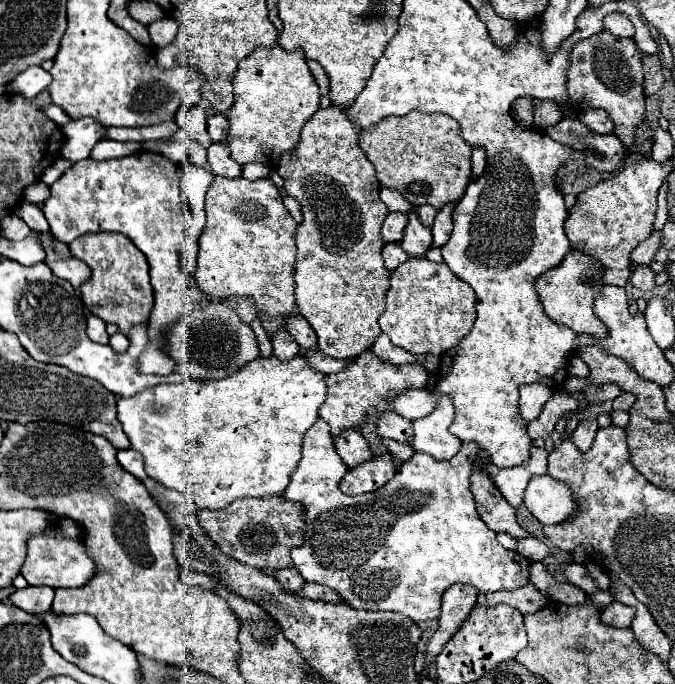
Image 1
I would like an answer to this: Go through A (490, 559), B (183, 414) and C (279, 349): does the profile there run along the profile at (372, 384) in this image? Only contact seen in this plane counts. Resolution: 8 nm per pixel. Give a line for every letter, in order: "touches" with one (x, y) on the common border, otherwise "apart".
A: touches (328, 426)
B: touches (325, 396)
C: apart

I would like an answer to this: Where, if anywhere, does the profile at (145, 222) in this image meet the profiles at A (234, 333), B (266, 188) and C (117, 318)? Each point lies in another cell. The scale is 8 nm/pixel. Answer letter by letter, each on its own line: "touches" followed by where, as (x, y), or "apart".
A: touches (174, 325)
B: touches (202, 290)
C: touches (140, 252)

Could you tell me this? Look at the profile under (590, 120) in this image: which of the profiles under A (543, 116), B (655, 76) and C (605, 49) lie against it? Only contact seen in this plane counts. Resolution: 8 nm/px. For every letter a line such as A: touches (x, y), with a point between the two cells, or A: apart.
A: apart
B: apart
C: touches (604, 110)

